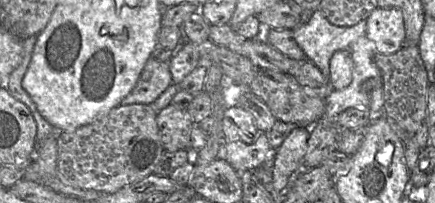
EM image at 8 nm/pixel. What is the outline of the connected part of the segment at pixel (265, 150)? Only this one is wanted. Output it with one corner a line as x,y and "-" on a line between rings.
261,133
254,143
231,141
222,145
217,159
227,161
239,174
243,171
256,171
267,159
273,157
272,148
266,133

